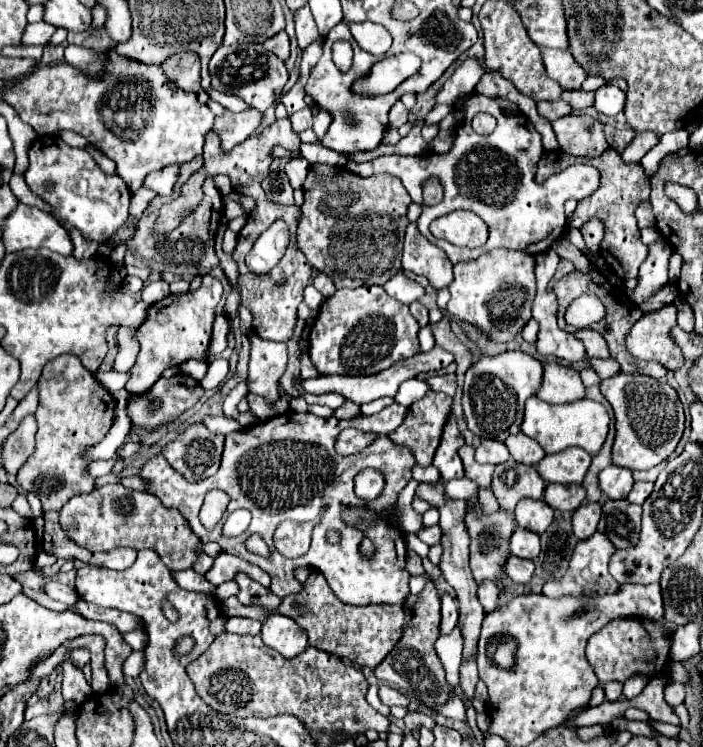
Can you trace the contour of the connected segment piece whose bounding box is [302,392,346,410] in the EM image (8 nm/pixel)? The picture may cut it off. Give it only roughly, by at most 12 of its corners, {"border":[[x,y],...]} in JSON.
{"border":[[302,392],[308,404],[326,404],[332,410],[344,406],[346,398],[340,394]]}

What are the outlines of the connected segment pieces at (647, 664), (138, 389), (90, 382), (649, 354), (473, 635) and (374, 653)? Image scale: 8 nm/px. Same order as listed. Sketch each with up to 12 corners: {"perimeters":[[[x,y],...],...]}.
{"perimeters":[[[646,618],[612,620],[590,636],[598,680],[664,672],[668,630]],[[222,284],[148,308],[128,392],[142,394],[166,368],[204,360]],[[62,354],[38,380],[36,452],[18,484],[42,512],[94,490],[86,450],[114,396]],[[676,306],[642,316],[626,338],[628,352],[668,370],[684,364],[668,338]],[[442,480],[416,496],[440,512],[442,576],[456,592],[464,658],[484,620],[468,570],[464,500],[446,498]],[[320,572],[282,600],[310,646],[376,664],[400,640],[402,606],[350,606]]]}

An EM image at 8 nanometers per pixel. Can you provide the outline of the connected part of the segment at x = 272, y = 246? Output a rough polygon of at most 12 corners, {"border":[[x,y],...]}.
{"border":[[274,222],[250,250],[246,264],[268,274],[288,246],[288,228]]}

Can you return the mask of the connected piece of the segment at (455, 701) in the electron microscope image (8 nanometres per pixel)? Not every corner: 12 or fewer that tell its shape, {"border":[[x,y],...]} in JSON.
{"border":[[456,694],[438,706],[438,714],[464,720],[464,704]]}

